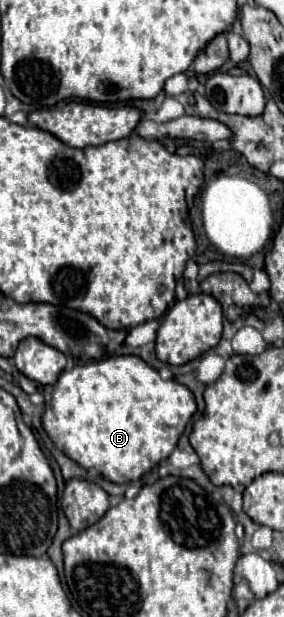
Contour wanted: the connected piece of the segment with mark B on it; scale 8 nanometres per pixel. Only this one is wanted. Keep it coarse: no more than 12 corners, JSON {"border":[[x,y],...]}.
{"border":[[139,356],[63,370],[41,422],[107,480],[169,458],[197,404]]}

